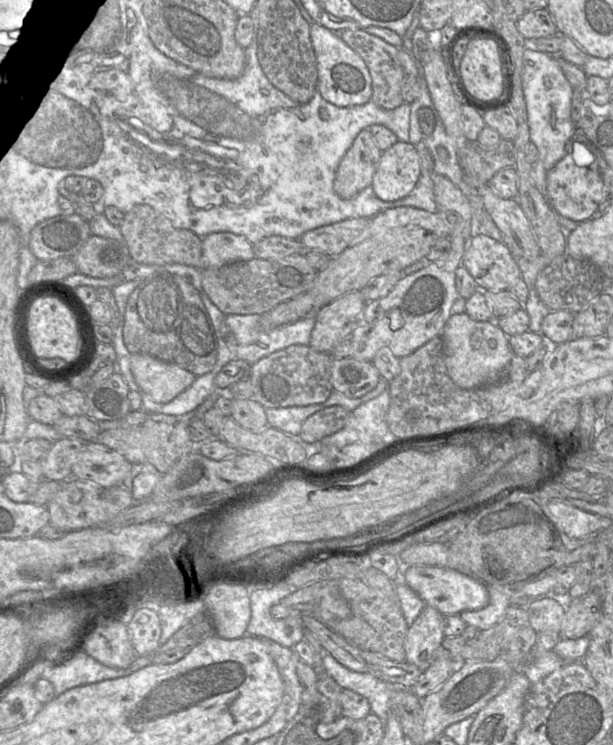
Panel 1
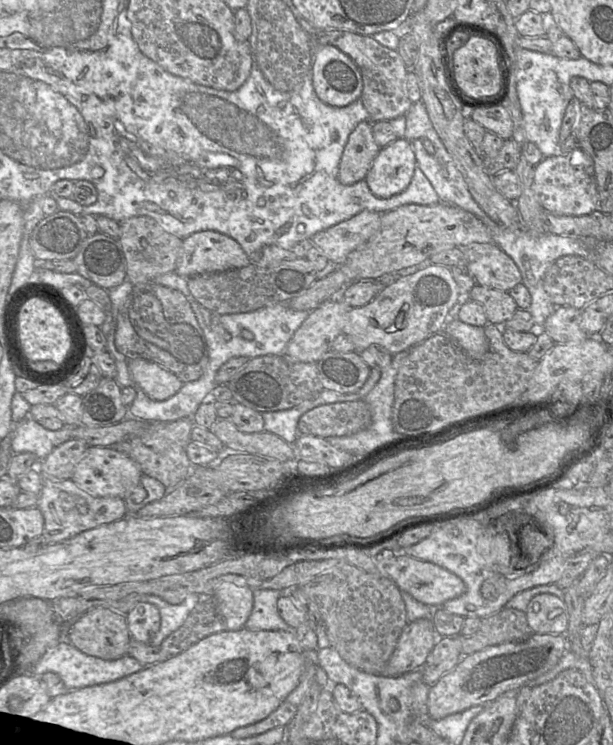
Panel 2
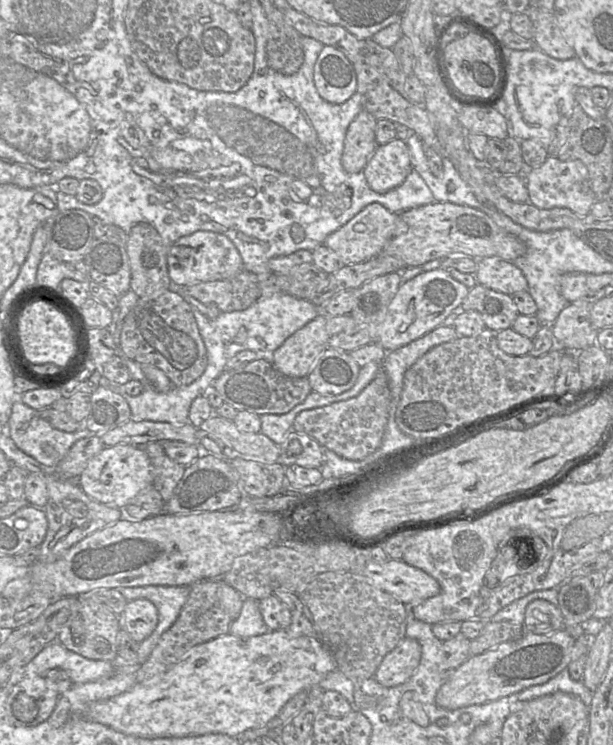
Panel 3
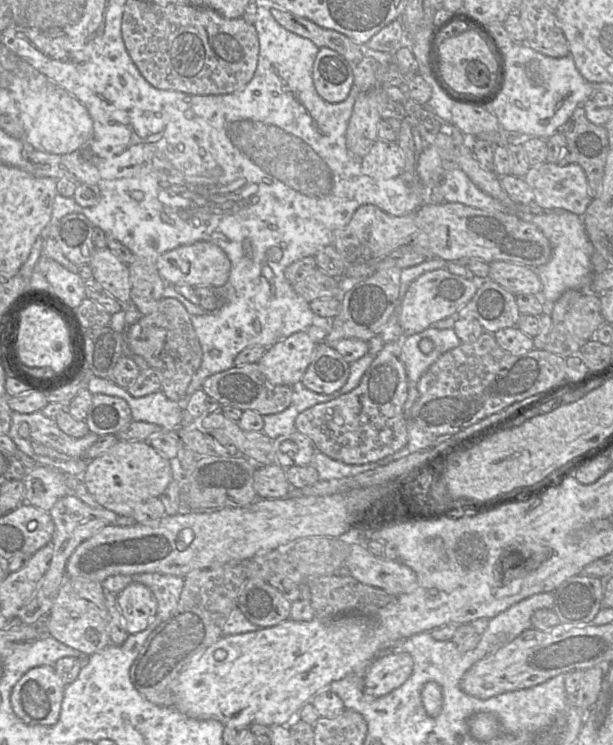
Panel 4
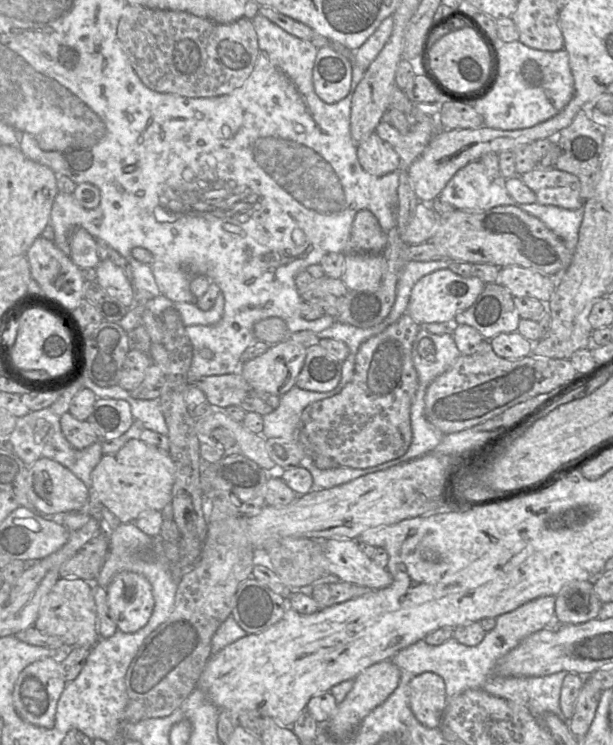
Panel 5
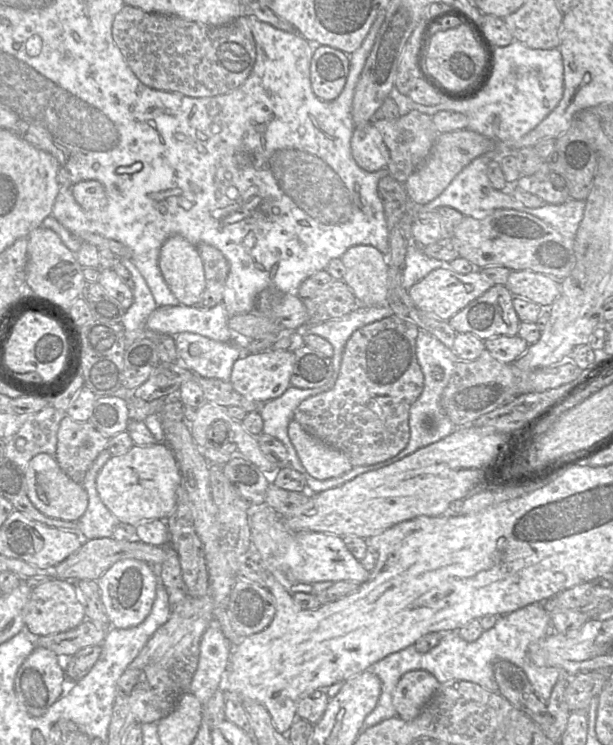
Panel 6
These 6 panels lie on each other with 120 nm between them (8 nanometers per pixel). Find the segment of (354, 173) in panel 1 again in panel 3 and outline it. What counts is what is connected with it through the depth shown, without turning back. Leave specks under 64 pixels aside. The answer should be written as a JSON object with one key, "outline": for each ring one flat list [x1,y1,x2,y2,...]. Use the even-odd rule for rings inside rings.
{"outline":[[362,109,348,126,344,139,341,164,347,173,363,171,370,157,375,152,377,120]]}

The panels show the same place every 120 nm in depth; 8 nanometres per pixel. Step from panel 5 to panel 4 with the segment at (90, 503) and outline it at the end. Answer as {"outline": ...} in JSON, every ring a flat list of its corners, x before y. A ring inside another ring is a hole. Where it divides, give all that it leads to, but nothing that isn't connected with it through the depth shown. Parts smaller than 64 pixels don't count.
{"outline":[[16,411,10,412,11,426,8,432,8,436,14,441,18,449,25,453,28,457,33,459,38,465,44,465,57,469,64,474,71,474,75,476,82,476,86,470,87,463,85,460,85,451,98,440,98,435,89,432,82,438,73,438,65,434,57,425,54,419,46,417,42,411,36,411,33,413,25,414],[23,422,27,422,29,425,29,436,21,437,19,435,19,427],[33,443,40,443,49,446,60,453,64,453,69,456,68,461,61,461,59,459,52,459,46,456,37,454,33,449]]}

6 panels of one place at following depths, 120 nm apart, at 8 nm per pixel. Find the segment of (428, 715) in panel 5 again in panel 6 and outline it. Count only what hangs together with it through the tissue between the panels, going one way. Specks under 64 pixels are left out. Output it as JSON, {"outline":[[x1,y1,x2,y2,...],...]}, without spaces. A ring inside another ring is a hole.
{"outline":[[426,670,406,672,392,692,397,716,405,721,416,718,440,686,435,676]]}

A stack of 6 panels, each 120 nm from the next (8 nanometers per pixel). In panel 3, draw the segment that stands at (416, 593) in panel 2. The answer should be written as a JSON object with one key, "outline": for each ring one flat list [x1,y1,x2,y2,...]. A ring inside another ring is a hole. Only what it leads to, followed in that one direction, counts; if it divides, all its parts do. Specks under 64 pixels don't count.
{"outline":[[368,559,362,575,379,589,394,595,405,605,415,605,440,593,439,582,405,561,389,559,378,563]]}

